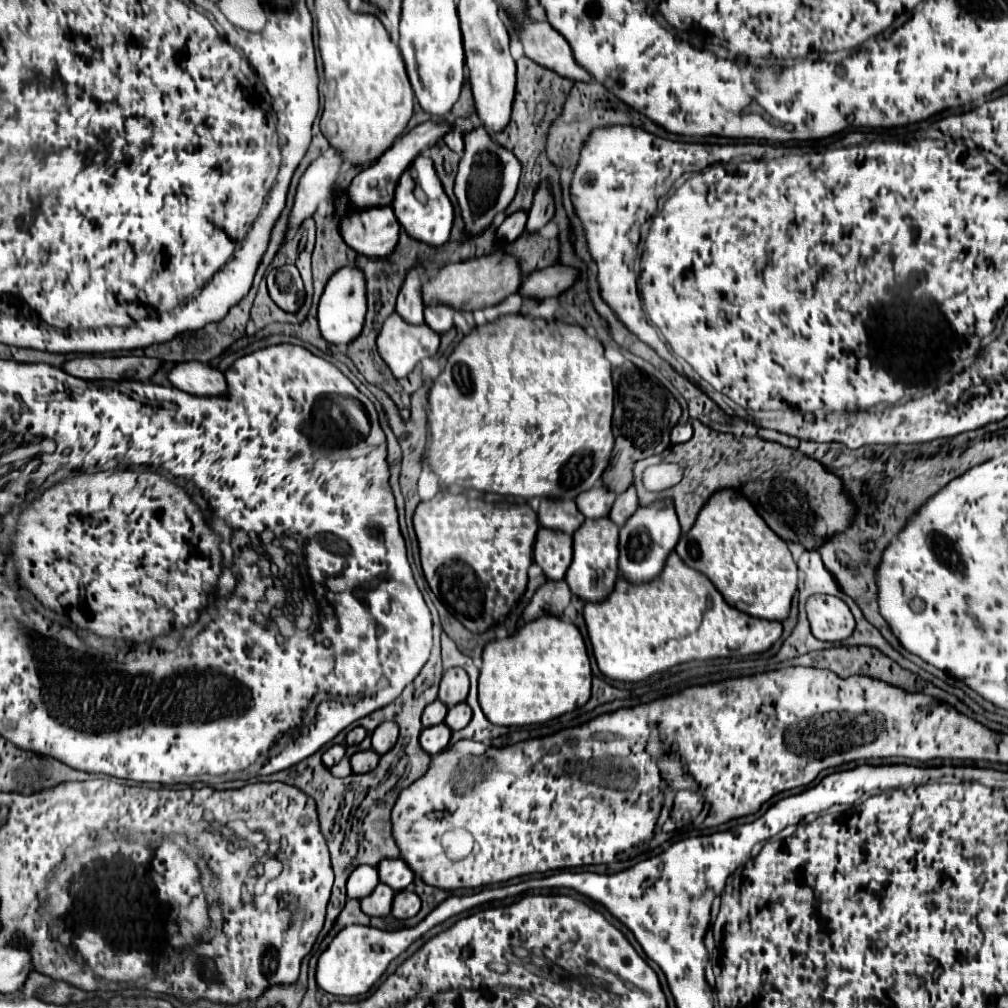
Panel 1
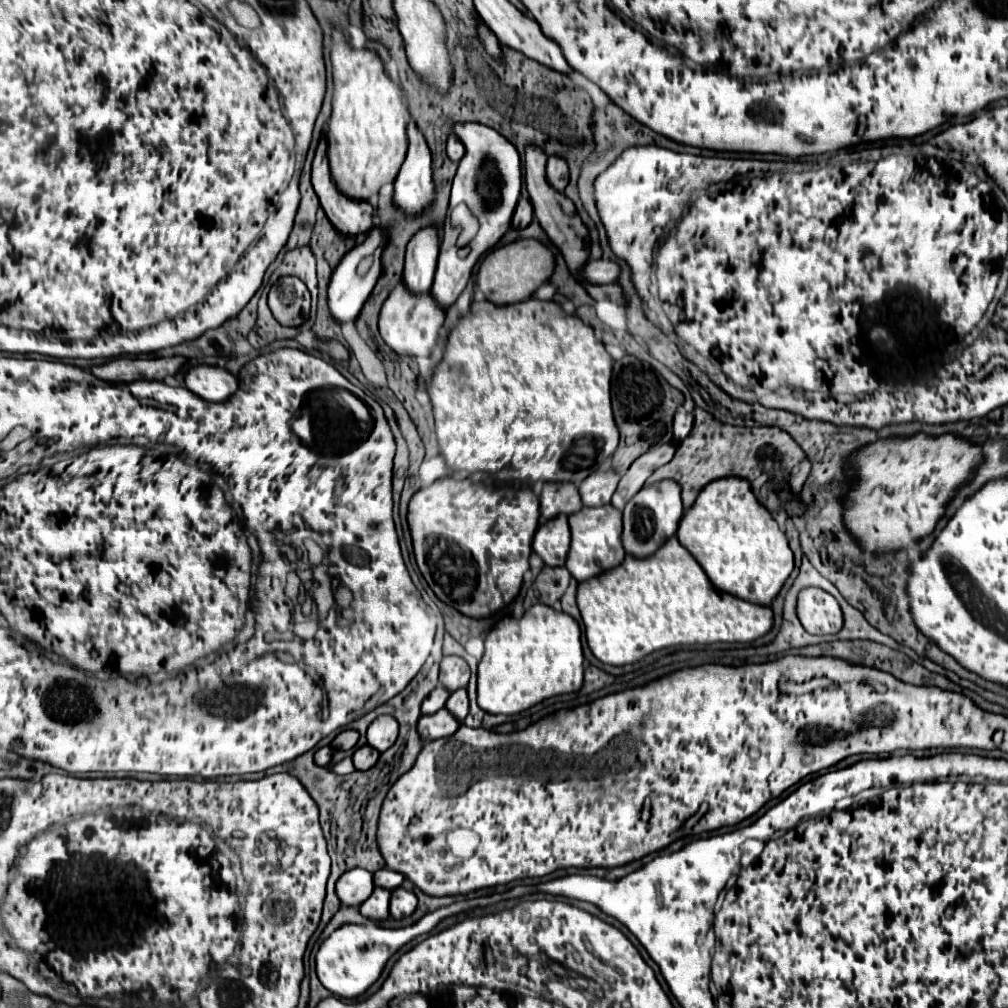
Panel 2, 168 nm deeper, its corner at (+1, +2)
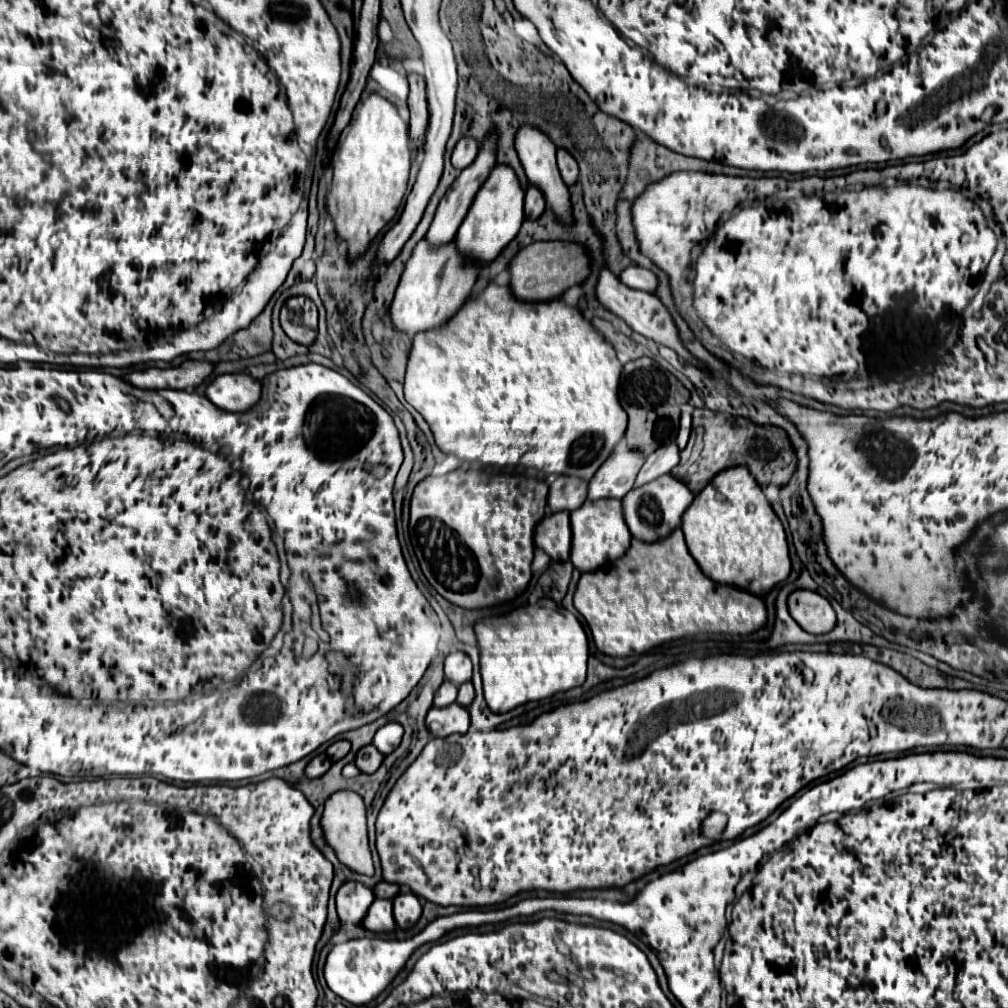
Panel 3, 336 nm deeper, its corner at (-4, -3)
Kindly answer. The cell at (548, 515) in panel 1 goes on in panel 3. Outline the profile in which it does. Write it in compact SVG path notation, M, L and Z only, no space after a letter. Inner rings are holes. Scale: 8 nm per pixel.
M557 477L549 485L549 513L559 511L575 511L587 499L587 483L577 477Z

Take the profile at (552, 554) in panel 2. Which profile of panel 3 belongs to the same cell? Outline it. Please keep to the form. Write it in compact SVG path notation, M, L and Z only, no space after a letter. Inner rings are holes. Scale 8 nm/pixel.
M555 513L545 517L535 529L535 545L553 561L567 561L571 549L569 513Z

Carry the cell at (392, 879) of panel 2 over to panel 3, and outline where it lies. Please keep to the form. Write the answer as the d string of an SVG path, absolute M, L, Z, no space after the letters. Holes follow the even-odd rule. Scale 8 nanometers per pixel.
M381 881L373 887L375 891L375 897L383 897L383 899L393 899L397 893L399 893L399 885L395 883L387 883L387 881Z

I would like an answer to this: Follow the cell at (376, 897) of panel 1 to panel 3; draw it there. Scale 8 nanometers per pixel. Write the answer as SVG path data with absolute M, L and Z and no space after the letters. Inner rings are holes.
M375 899L363 919L363 927L375 933L391 931L395 927L393 919L393 905L389 899Z

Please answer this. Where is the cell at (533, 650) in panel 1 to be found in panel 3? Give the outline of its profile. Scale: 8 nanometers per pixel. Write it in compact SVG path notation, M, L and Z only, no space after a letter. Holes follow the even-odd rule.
M553 601L481 619L475 623L475 635L481 649L483 693L493 713L507 713L529 701L569 691L583 685L587 677L587 635L579 619Z

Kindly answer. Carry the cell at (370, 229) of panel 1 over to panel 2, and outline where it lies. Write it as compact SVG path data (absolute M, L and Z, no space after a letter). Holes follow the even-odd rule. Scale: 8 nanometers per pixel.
M326 136L320 138L316 156L312 162L312 186L320 198L320 204L336 228L350 232L350 236L360 236L372 230L372 206L368 202L358 202L342 196L328 172L326 158Z

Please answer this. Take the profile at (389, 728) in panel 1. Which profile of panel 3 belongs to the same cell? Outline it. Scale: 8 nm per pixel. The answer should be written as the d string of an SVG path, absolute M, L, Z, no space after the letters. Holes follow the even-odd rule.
M385 723L373 737L373 745L383 753L389 755L401 741L403 727L399 723Z

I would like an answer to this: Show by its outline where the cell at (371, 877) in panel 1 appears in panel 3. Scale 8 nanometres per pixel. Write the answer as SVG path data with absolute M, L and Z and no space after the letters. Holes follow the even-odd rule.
M347 881L337 891L337 913L343 923L361 923L373 903L373 889L361 881Z

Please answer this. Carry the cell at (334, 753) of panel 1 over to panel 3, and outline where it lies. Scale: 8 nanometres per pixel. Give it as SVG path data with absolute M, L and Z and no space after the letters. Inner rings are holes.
M325 753L315 755L311 759L311 763L307 765L307 777L311 777L311 779L313 777L321 777L321 775L325 775L329 771L329 767L331 767L331 759Z

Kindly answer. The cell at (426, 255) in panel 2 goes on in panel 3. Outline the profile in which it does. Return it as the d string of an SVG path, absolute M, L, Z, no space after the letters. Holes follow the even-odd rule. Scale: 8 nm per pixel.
M489 137L489 139L479 147L477 159L475 159L467 169L463 169L463 171L459 173L459 177L457 177L457 179L453 181L453 185L449 187L449 191L443 195L443 199L441 199L437 211L435 211L435 219L433 219L433 223L431 223L431 227L429 227L427 235L425 235L425 241L427 241L431 247L443 247L443 245L447 245L447 243L451 243L451 241L455 239L455 233L457 233L457 229L459 229L459 225L461 225L461 221L463 221L463 217L465 217L465 213L467 213L467 209L469 209L475 193L477 193L477 189L481 187L483 179L487 179L489 169L491 169L493 165L495 165L495 137Z

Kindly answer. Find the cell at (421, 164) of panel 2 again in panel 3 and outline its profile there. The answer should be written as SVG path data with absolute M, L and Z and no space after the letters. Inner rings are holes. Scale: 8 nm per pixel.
M417 73L409 75L409 113L411 113L411 141L421 145L425 141L427 125L429 125L429 111L427 111L427 101L425 101L425 79Z

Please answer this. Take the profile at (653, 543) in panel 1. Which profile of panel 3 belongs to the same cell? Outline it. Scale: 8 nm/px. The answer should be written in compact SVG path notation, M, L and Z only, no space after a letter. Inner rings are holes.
M663 475L651 485L643 485L639 489L633 489L623 497L623 517L631 531L631 535L645 543L655 543L665 537L669 537L681 523L681 517L685 509L691 505L693 493L683 485L683 481L675 479L673 475Z

